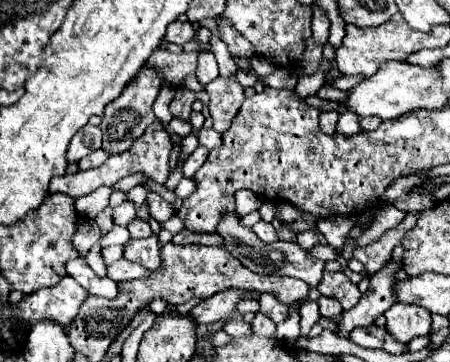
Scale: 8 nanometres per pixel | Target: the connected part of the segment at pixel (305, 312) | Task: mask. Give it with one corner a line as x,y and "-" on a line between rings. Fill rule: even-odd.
306,301
306,303
300,307
300,325
302,325
302,329
312,327
316,321
318,321
318,311
316,311
316,315
314,315
314,301

